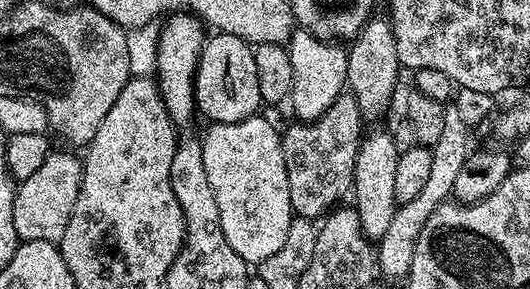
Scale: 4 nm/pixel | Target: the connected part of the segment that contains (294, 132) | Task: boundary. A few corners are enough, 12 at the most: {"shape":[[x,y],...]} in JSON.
{"shape":[[344,93],[281,132],[297,218],[351,194],[364,116]]}

